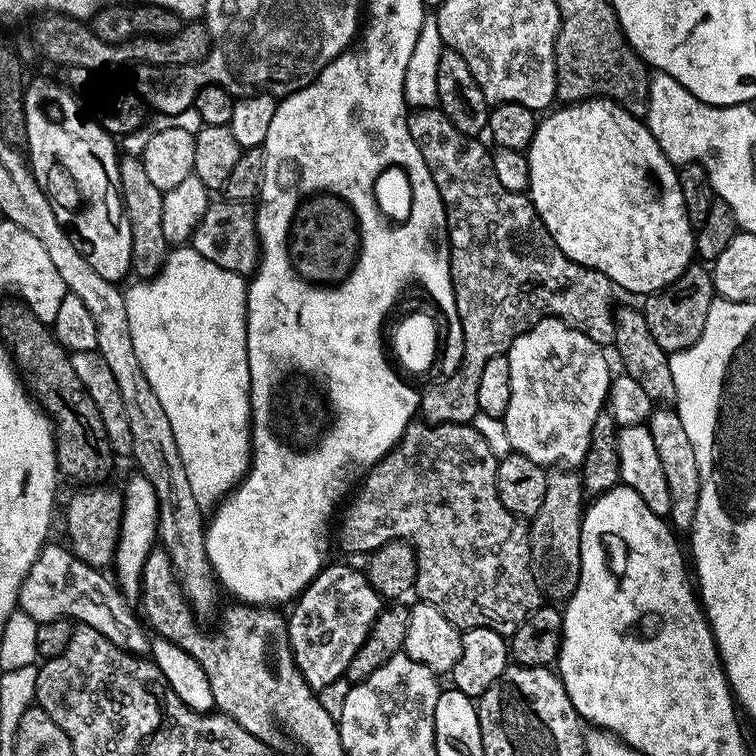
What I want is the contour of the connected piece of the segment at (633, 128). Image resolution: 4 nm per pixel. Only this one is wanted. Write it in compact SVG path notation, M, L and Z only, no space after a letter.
M603 98L582 100L578 104L564 104L560 106L560 109L558 108L549 111L537 123L534 138L526 149L528 157L528 191L526 195L531 200L536 213L542 218L546 230L554 238L558 250L562 250L562 254L566 254L566 258L570 258L587 268L592 268L595 272L606 274L606 278L610 278L617 289L625 288L628 292L651 294L670 286L688 268L688 265L693 263L696 251L694 225L688 221L686 206L682 202L682 194L680 193L680 177L673 161L666 158L666 154L652 137L647 123L641 117L629 114L624 106L616 103L615 100Z

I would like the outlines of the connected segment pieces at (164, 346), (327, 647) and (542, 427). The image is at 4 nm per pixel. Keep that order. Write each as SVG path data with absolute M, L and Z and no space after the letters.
M191 246L173 247L158 275L135 282L123 289L130 342L134 342L134 354L138 354L138 366L142 366L146 382L150 382L162 410L166 410L166 418L170 418L170 430L174 430L178 458L182 458L194 502L208 510L244 479L252 458L250 362L246 350L248 285L245 277L222 270Z
M329 563L321 568L307 588L291 605L292 616L287 617L288 637L296 665L314 690L330 686L341 679L350 666L350 658L358 654L358 646L366 642L366 634L374 626L382 607L382 597L370 586L363 571L351 568L348 563Z
M547 316L514 338L506 353L509 360L510 398L503 417L513 453L545 466L579 469L590 450L596 419L605 411L608 389L614 379L613 373L608 373L608 360L604 352L601 345L595 344L586 338L586 334L574 330L557 316Z

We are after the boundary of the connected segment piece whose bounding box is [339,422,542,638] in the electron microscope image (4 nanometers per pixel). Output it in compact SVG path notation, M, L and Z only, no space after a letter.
M413 422L408 425L407 430L402 434L402 438L395 444L388 453L364 473L355 489L354 495L347 501L348 509L339 517L340 520L340 544L345 548L345 553L367 552L369 554L376 551L386 542L391 540L406 540L416 551L416 561L418 562L418 578L414 589L415 595L423 603L432 604L450 622L461 630L470 628L485 628L494 630L500 636L510 638L526 622L526 618L541 607L542 593L539 584L536 583L536 574L532 566L532 541L530 539L530 528L521 517L506 510L502 506L502 498L498 498L498 486L496 485L496 465L498 457L486 446L486 438L478 434L478 430L471 424L429 424L427 422Z

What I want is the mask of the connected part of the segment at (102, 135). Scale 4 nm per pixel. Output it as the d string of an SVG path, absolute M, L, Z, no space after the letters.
M36 80L27 85L24 90L24 125L26 126L26 160L32 169L32 176L38 182L38 186L46 194L46 198L50 202L50 206L54 210L54 214L59 218L60 223L64 225L69 236L76 242L76 249L86 258L86 262L90 262L90 266L94 266L94 270L98 270L98 274L104 280L120 282L124 275L132 272L132 227L128 221L128 217L124 214L124 201L120 199L120 161L118 159L118 151L116 152L117 141L111 132L107 132L95 119L87 120L80 113L80 104L72 96L63 83L55 84L52 80Z

